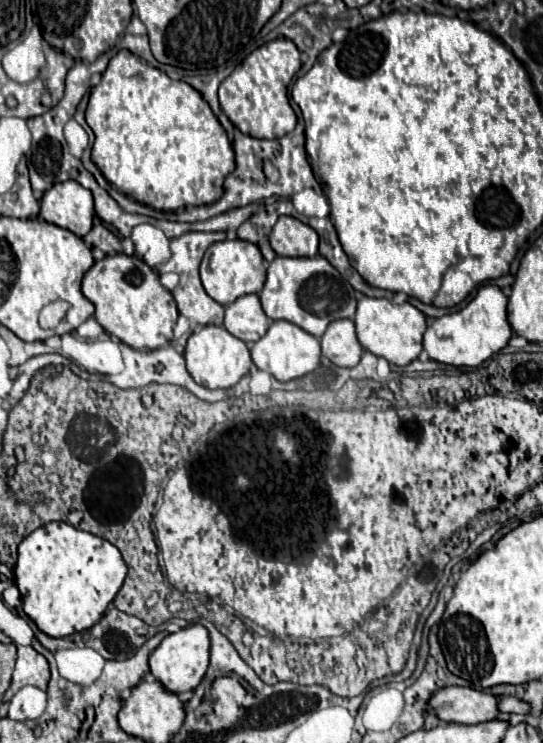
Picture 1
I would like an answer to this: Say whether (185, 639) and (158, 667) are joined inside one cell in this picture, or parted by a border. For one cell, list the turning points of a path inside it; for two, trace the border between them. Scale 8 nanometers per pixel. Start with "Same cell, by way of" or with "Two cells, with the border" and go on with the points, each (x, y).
Same cell, by way of (166, 647)

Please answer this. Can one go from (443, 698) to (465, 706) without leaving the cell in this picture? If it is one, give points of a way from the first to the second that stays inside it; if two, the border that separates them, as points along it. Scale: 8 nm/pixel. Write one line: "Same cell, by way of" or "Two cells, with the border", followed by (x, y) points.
Same cell, by way of (457, 694)

